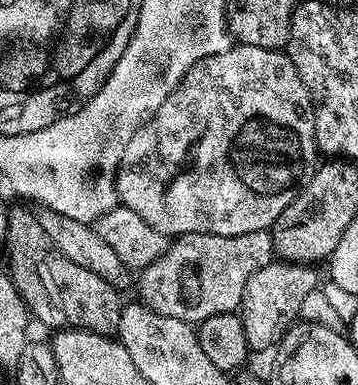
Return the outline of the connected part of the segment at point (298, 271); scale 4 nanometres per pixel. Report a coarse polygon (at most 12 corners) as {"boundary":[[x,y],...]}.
{"boundary":[[272,261],[237,314],[252,352],[274,348],[320,286],[314,266]]}

